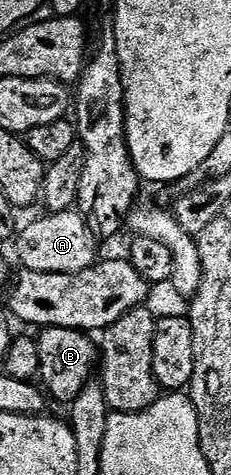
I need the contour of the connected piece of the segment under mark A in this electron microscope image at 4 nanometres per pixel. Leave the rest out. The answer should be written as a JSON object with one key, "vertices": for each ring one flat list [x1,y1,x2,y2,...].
{"vertices":[[79,209,52,211,43,213,40,219,33,220,27,228,24,226,17,239,19,251,23,254,22,266,27,269,52,271,53,273,77,273,95,266,100,258,100,236,89,222,88,216,84,212,83,215]]}

